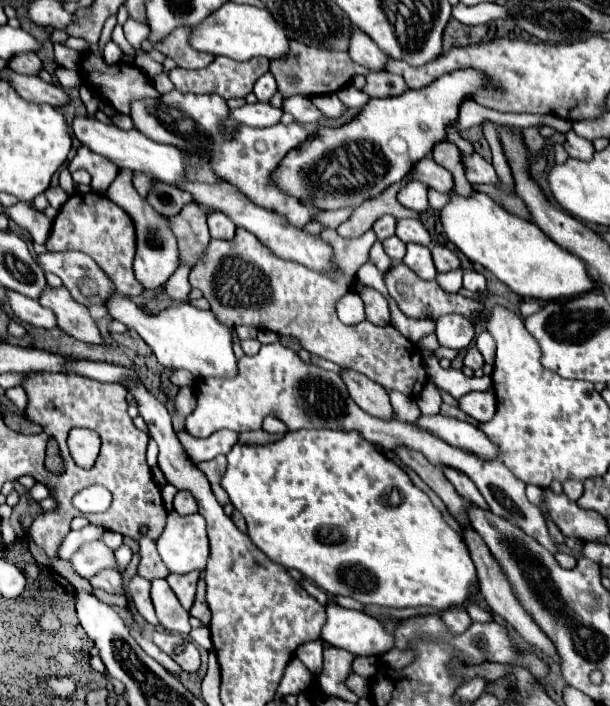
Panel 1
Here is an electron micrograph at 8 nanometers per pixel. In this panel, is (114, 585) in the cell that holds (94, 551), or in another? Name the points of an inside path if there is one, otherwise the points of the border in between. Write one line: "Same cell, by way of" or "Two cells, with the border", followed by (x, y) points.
Two cells, with the border (89, 579), (92, 576), (95, 576), (98, 572), (101, 572), (101, 569), (117, 570)

